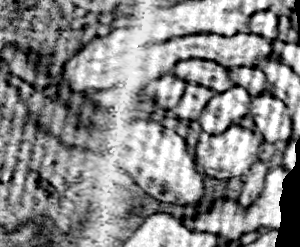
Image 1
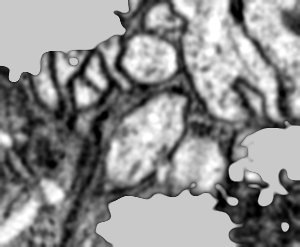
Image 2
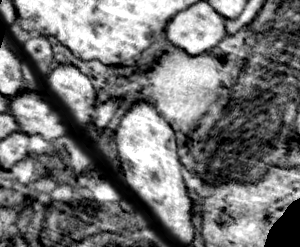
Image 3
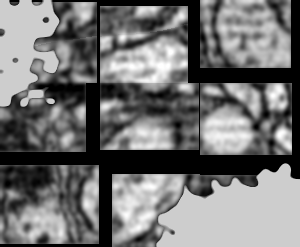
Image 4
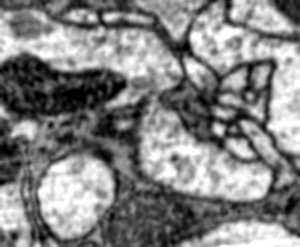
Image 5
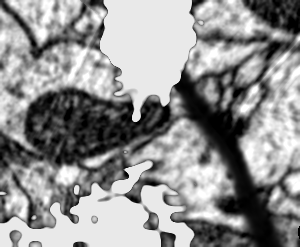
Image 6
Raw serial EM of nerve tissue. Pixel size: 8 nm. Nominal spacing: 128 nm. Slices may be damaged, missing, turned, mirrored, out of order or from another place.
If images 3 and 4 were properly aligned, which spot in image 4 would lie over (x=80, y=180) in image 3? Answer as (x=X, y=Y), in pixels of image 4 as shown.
(x=66, y=71)

